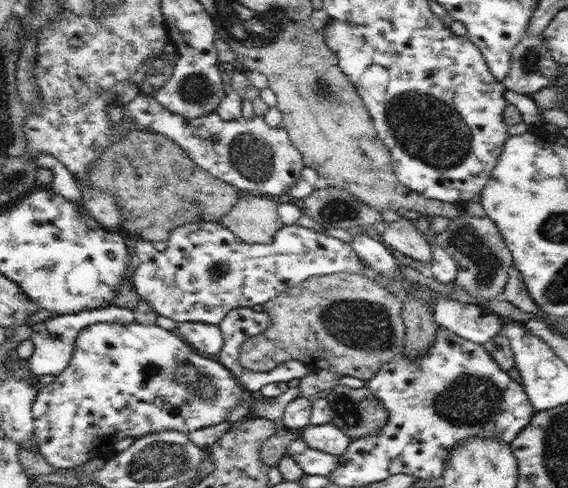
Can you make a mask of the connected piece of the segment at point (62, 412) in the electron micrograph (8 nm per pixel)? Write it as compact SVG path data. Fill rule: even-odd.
M99 322L85 327L75 340L75 349L69 365L59 374L49 385L42 385L37 391L37 397L32 405L32 416L34 419L34 438L38 444L38 450L43 458L53 467L61 469L70 469L78 466L84 466L93 458L108 458L114 456L117 452L114 444L128 437L141 438L145 435L154 434L155 432L174 429L179 432L188 433L209 427L227 421L231 411L237 408L243 401L243 391L245 389L238 383L236 377L224 366L221 365L214 357L202 355L189 345L183 337L177 332L166 330L159 327L156 323L151 325L131 322L122 324L119 322Z

